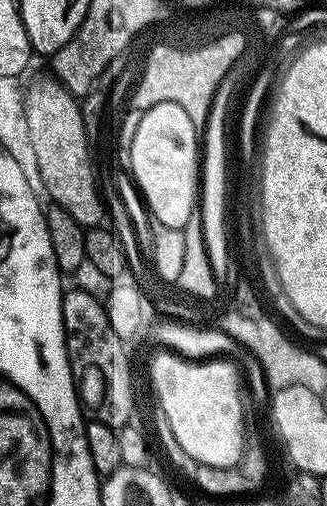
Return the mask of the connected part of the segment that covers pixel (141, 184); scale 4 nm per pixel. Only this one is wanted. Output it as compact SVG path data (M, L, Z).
M156 103L137 118L137 123L128 154L133 183L144 201L146 197L147 207L154 212L153 220L181 230L200 197L200 131L177 103Z

